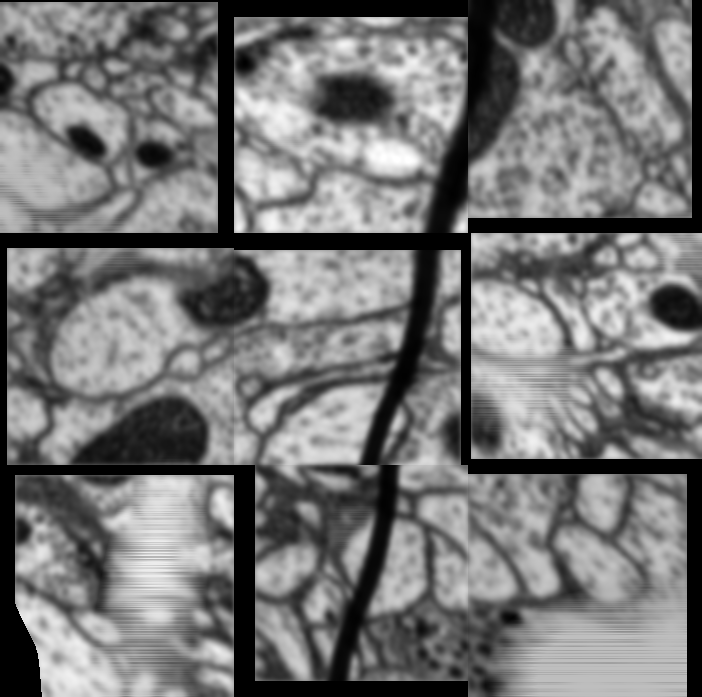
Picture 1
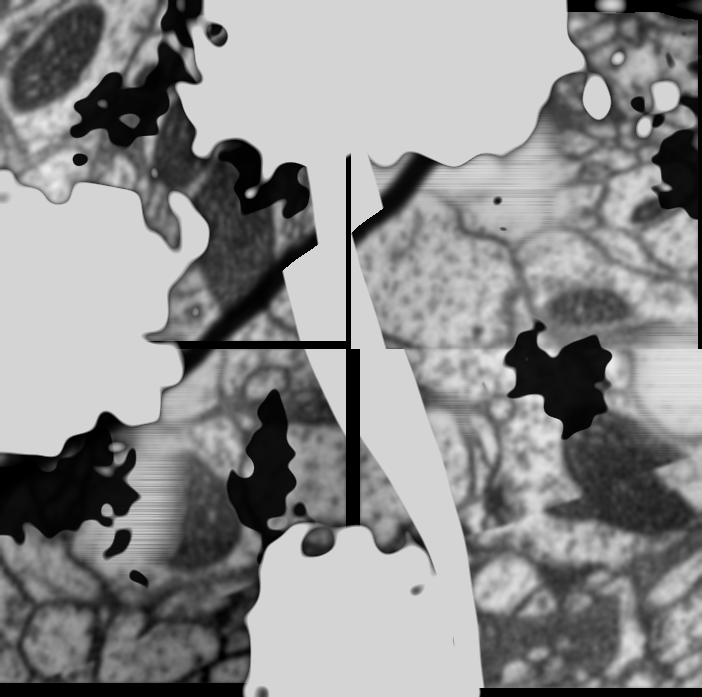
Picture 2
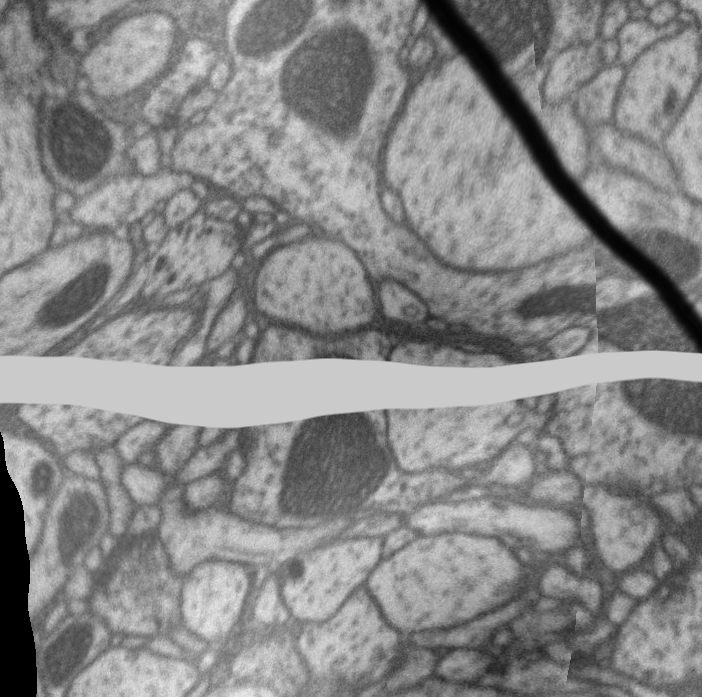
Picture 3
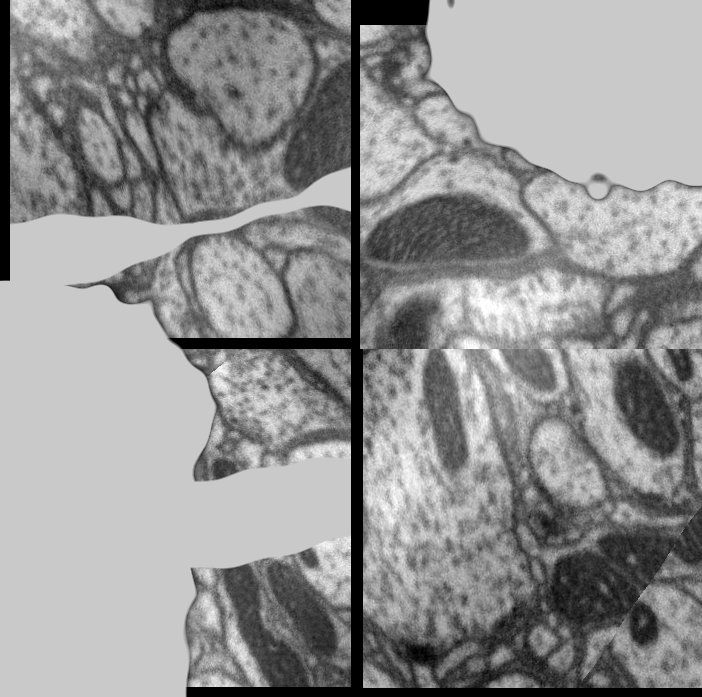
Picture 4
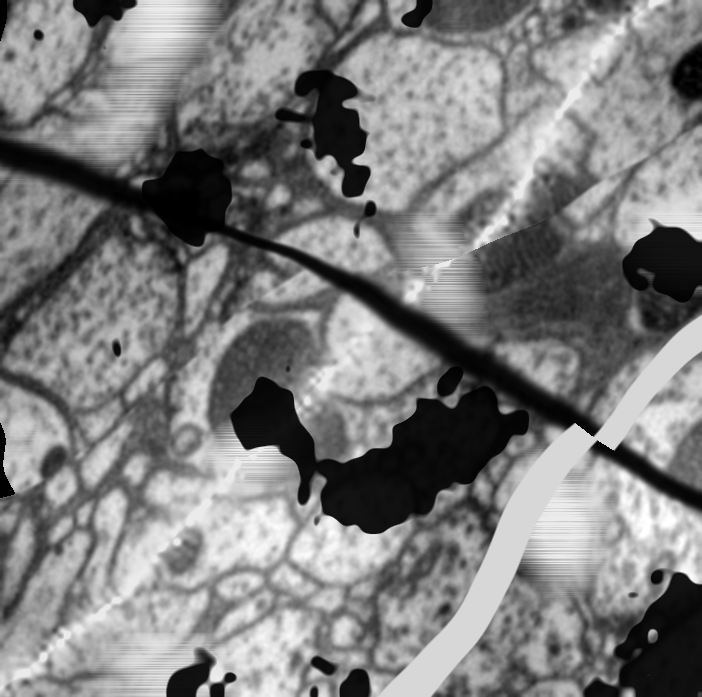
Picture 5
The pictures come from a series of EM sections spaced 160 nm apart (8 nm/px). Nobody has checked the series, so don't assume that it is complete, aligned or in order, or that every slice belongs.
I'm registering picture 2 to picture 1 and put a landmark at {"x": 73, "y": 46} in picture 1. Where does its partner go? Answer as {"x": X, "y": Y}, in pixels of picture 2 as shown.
{"x": 665, "y": 131}

